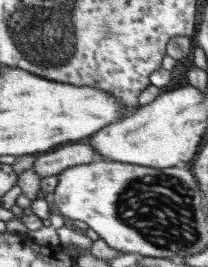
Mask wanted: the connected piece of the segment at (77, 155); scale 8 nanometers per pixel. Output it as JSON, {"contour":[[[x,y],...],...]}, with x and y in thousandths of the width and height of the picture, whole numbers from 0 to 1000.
{"contour":[[[365,536],[298,547],[250,573],[207,573],[173,596],[154,640],[202,670],[231,659],[269,659],[337,625],[433,614],[490,596],[500,592],[471,584],[442,547]]]}

